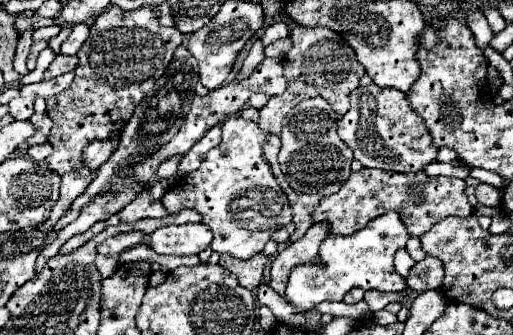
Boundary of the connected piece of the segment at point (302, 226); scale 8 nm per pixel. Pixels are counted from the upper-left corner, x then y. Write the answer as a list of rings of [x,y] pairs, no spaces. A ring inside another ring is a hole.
[[[275,175],[275,179],[277,179],[277,183],[281,185],[281,189],[285,191],[287,199],[289,199],[289,205],[291,205],[291,211],[293,211],[293,221],[295,221],[295,225],[297,225],[297,229],[295,229],[295,233],[289,237],[289,241],[297,241],[297,239],[301,239],[301,237],[305,235],[305,231],[313,225],[313,223],[311,223],[311,211],[317,207],[317,203],[319,203],[321,197],[293,191],[293,189],[287,185],[287,181],[285,181],[283,175]]]

